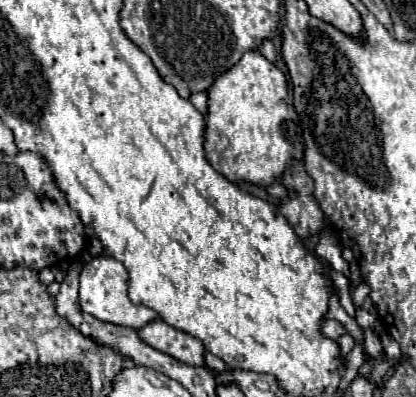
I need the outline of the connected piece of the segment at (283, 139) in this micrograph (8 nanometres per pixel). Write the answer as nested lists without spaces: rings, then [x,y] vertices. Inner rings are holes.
[[[257,50],[245,52],[233,68],[223,72],[207,96],[205,156],[231,182],[245,180],[267,186],[289,168],[291,158],[303,158],[299,116],[289,104],[287,78]]]

